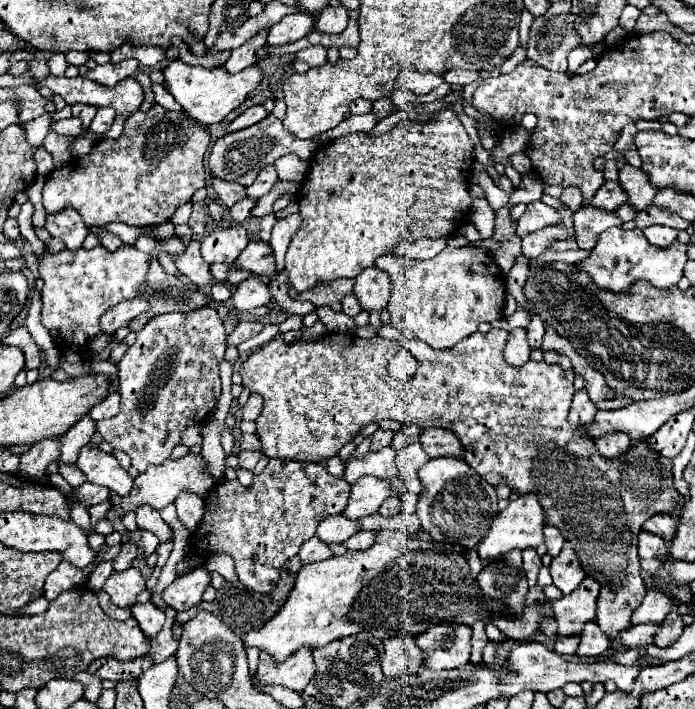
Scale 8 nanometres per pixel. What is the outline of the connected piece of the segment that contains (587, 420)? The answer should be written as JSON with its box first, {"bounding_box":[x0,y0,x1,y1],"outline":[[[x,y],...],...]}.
{"bounding_box":[569,390,599,426],"outline":[[[579,390],[579,392],[575,392],[573,402],[571,402],[569,422],[571,424],[577,424],[577,426],[589,426],[589,424],[593,424],[597,410],[599,408],[589,400],[587,392],[585,390]]]}

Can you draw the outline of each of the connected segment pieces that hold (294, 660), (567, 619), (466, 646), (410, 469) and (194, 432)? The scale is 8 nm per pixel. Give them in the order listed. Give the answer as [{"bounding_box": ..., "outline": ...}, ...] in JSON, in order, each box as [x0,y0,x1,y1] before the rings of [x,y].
[{"bounding_box":[257,648,315,692],"outline":[[[301,648],[295,654],[291,654],[285,662],[273,664],[265,652],[259,656],[259,668],[257,668],[257,682],[261,686],[285,686],[295,692],[303,692],[309,678],[315,674],[315,664],[311,656],[311,648]]]},{"bounding_box":[551,578,601,638],"outline":[[[585,578],[569,596],[551,602],[553,616],[559,626],[555,638],[581,634],[585,622],[595,620],[595,602],[599,596],[599,588],[601,586],[595,580]]]},{"bounding_box":[417,624,471,671],"outline":[[[435,624],[417,636],[424,652],[424,666],[435,671],[461,668],[471,654],[471,626],[467,624]]]},{"bounding_box":[397,442,429,494],"outline":[[[419,442],[407,444],[399,454],[397,454],[397,468],[399,468],[399,478],[405,482],[407,492],[419,494],[421,492],[421,480],[417,476],[419,468],[429,460],[425,450],[421,448]]]},{"bounding_box":[181,426,203,446],"outline":[[[191,426],[191,428],[187,428],[187,430],[183,432],[183,436],[181,436],[181,442],[183,442],[183,444],[187,444],[187,446],[201,444],[201,440],[203,440],[203,436],[201,436],[199,426]]]}]

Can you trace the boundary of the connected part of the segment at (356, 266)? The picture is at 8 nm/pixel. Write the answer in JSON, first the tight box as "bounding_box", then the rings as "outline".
{"bounding_box":[285,110,473,294],"outline":[[[439,110],[435,112],[433,118],[423,120],[423,122],[415,122],[411,118],[399,120],[389,132],[381,134],[381,136],[367,136],[365,132],[355,132],[349,136],[341,136],[329,144],[325,144],[323,148],[317,148],[317,152],[311,158],[311,168],[307,178],[301,184],[301,192],[299,192],[299,214],[301,214],[301,228],[297,230],[297,234],[293,236],[287,254],[285,254],[285,272],[289,278],[289,284],[295,288],[297,294],[305,292],[305,290],[313,290],[319,284],[329,284],[333,280],[339,278],[357,278],[357,274],[363,268],[369,268],[375,264],[375,260],[383,254],[395,254],[395,250],[403,240],[415,242],[419,238],[437,238],[437,236],[449,236],[457,230],[457,226],[461,226],[463,220],[467,220],[469,208],[471,208],[471,196],[469,196],[469,174],[471,174],[471,166],[473,166],[473,144],[461,124],[461,120],[455,116],[453,110]]]}

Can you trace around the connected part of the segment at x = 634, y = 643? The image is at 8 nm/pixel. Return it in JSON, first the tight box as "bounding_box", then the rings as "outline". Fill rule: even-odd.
{"bounding_box":[619,624,657,650],"outline":[[[637,624],[637,626],[631,626],[631,628],[623,630],[619,634],[619,638],[621,638],[621,642],[627,650],[641,648],[641,646],[653,642],[653,632],[655,630],[657,630],[657,624]]]}

